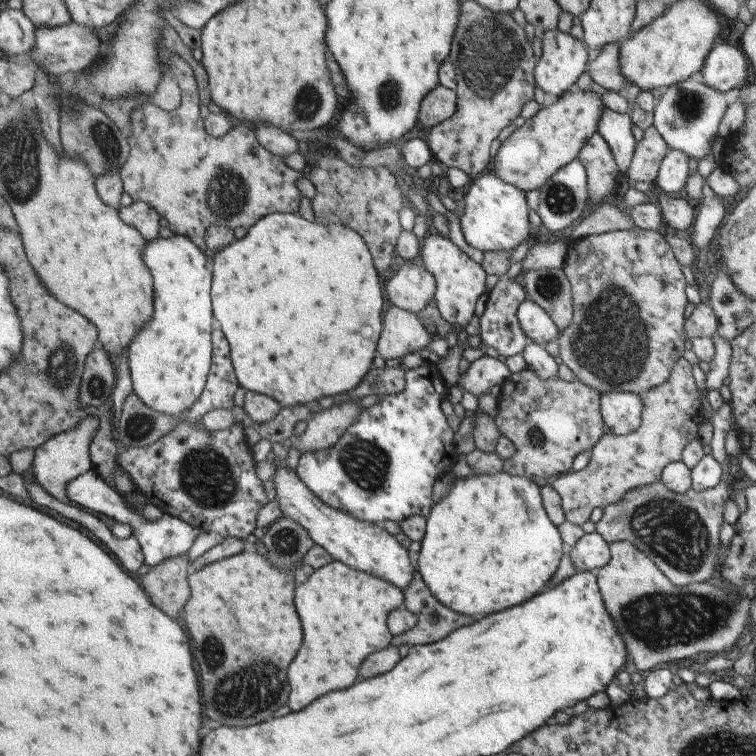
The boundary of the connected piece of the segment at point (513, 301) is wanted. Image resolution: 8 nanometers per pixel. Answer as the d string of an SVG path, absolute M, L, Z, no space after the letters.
M507 276L500 277L494 288L488 293L488 299L484 313L480 319L479 334L487 346L495 348L500 357L515 356L523 354L525 348L531 342L527 334L523 332L519 324L518 310L519 307L529 298L526 287L509 280Z

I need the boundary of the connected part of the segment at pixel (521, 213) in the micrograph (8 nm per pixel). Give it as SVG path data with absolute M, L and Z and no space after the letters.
M492 170L476 177L464 191L459 205L460 230L473 248L486 252L509 252L519 244L533 242L529 232L529 206L525 191L507 184Z

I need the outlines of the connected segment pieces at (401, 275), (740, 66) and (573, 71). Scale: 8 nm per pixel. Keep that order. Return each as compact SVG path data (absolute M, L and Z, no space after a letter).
M420 261L405 262L387 282L390 302L419 314L436 298L437 279Z
M717 44L711 47L699 71L705 86L723 93L743 82L747 76L747 62L737 47Z
M549 30L543 34L543 45L540 49L540 59L536 68L536 83L554 99L560 98L575 89L577 80L588 72L591 64L590 50L584 40L577 40L573 34L561 30Z

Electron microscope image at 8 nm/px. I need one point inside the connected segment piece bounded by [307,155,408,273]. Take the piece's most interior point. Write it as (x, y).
(369, 200)

